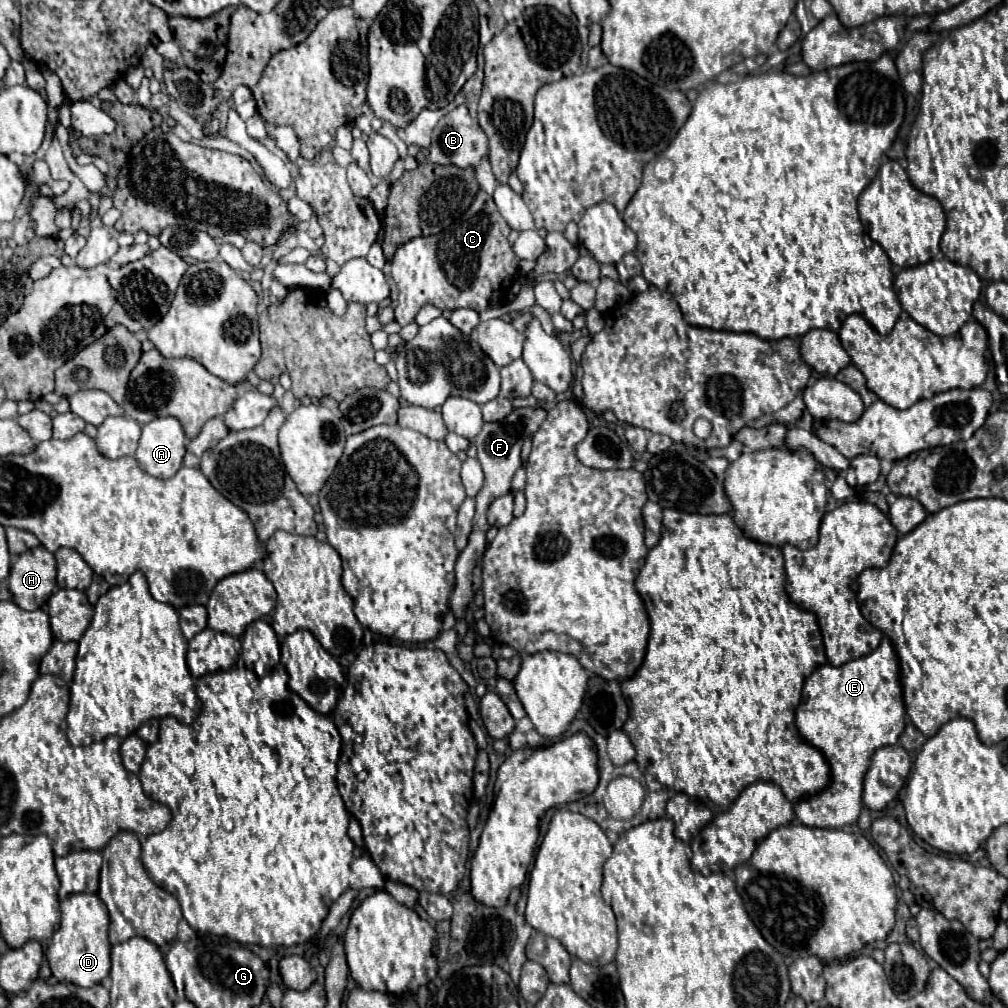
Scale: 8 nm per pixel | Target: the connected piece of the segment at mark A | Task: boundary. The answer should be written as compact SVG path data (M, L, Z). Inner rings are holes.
M161 417L143 425L137 447L139 467L159 479L173 477L185 455L185 433L175 417Z

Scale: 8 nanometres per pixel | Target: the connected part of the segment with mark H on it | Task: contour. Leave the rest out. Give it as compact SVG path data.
M43 545L25 551L11 565L9 591L25 611L39 609L57 589L55 557Z

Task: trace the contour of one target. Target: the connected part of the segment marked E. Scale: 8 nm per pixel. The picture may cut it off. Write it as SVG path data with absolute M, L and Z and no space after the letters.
M889 637L869 655L847 661L839 667L829 663L817 667L803 685L803 699L795 711L801 737L817 747L831 765L831 783L821 793L795 805L803 825L841 829L855 823L861 813L863 777L871 755L885 745L895 745L905 729L905 705L899 677L899 659Z

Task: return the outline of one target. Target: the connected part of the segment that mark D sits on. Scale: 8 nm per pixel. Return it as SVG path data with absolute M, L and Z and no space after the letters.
M77 893L61 901L61 927L53 933L45 951L51 973L59 981L69 981L79 987L93 987L101 983L111 969L109 961L109 913L105 903L95 893Z

